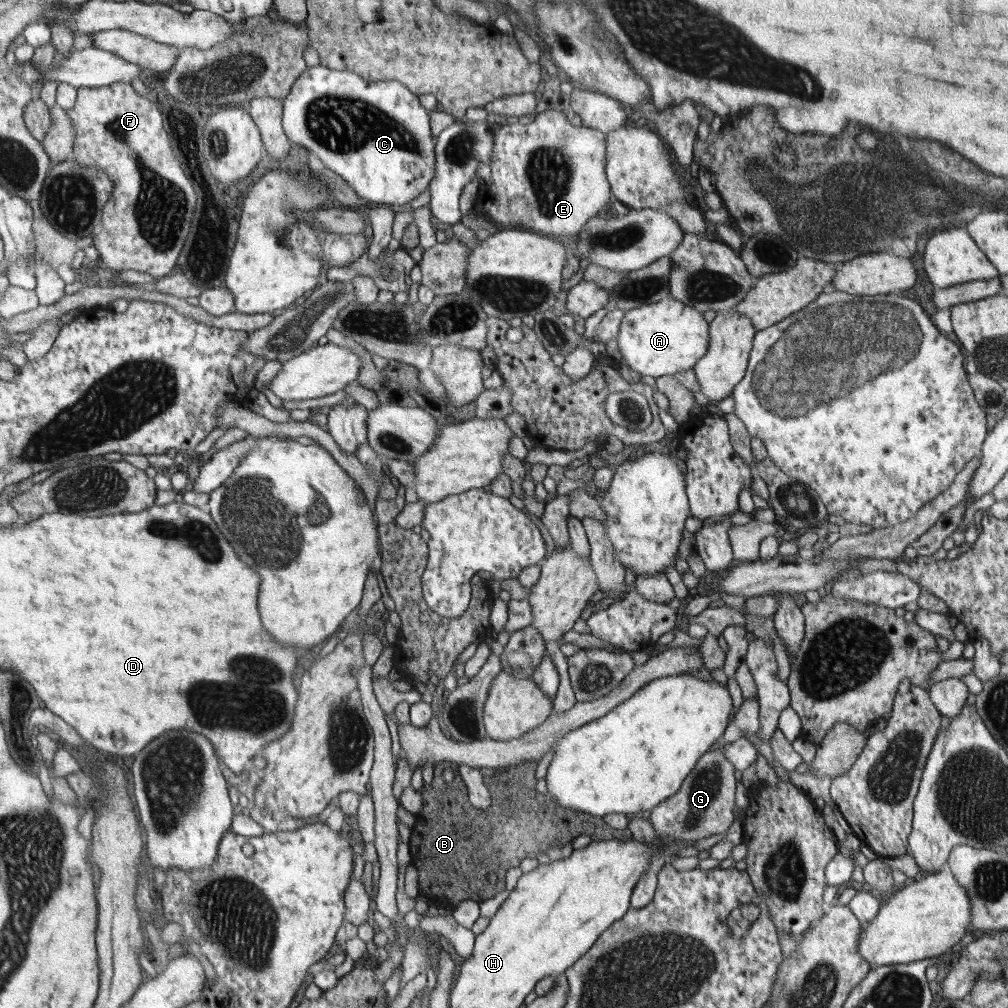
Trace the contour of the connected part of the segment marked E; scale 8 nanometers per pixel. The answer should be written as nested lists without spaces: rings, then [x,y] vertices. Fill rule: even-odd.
[[[546,110],[545,112],[538,113],[535,118],[528,119],[526,116],[512,119],[506,125],[498,124],[495,128],[492,128],[494,134],[494,147],[492,147],[492,161],[490,161],[492,169],[492,177],[490,178],[490,184],[482,183],[478,191],[478,199],[475,204],[475,208],[488,214],[491,220],[495,220],[502,224],[506,229],[520,229],[522,231],[532,231],[540,233],[548,237],[559,237],[559,236],[571,236],[576,235],[582,227],[585,226],[586,221],[590,217],[594,217],[600,214],[600,210],[608,204],[610,200],[610,182],[608,178],[608,170],[606,169],[606,160],[604,156],[608,152],[606,144],[604,144],[604,134],[598,129],[587,127],[582,125],[578,128],[572,126],[566,116],[562,112],[556,112],[556,110]]]

